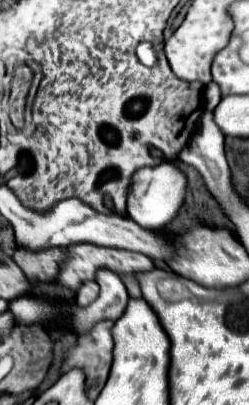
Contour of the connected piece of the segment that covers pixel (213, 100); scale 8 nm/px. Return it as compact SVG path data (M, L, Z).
M210 81L208 85L206 85L206 95L204 95L204 99L206 99L206 109L214 109L218 103L220 103L220 89L218 89L218 85L214 83L214 81Z

